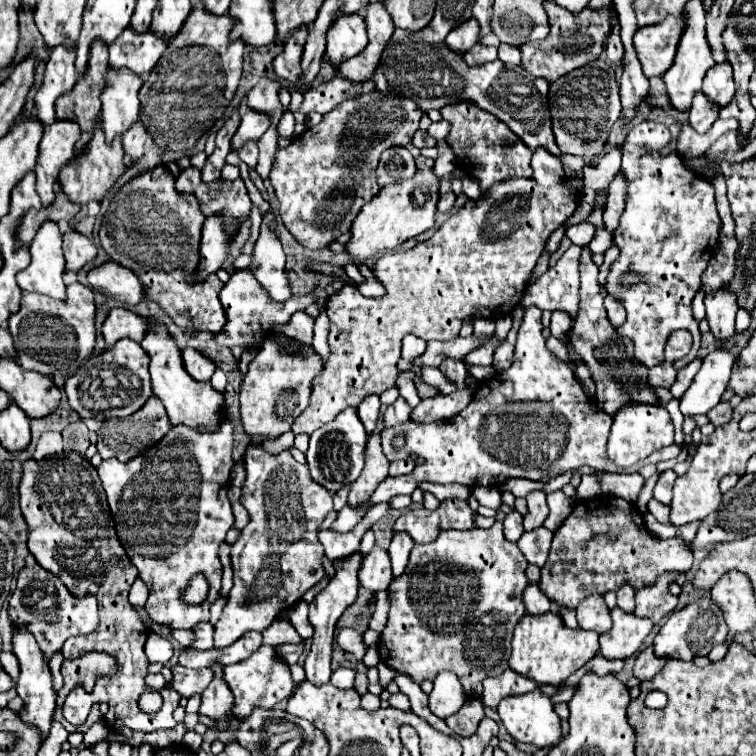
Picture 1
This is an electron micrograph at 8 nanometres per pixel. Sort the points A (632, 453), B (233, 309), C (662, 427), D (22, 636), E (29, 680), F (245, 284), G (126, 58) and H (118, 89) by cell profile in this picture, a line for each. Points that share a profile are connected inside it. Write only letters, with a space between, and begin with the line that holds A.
A C
B F
D E
G
H

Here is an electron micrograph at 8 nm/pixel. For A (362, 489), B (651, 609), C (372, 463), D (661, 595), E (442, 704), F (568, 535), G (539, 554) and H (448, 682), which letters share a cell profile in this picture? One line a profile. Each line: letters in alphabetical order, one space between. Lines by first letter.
A C
B D
E H
F
G

